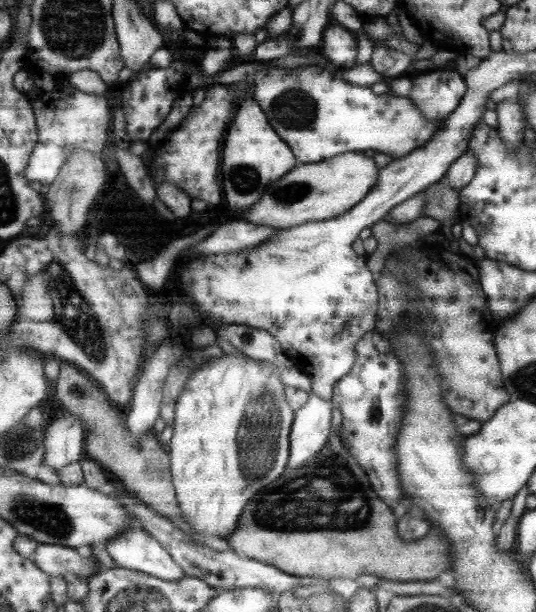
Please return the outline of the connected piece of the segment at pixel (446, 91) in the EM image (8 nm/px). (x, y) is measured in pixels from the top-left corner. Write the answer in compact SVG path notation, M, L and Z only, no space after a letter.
M426 72L413 73L410 80L413 89L408 97L423 115L431 122L445 120L458 108L466 94L466 79L457 72Z

